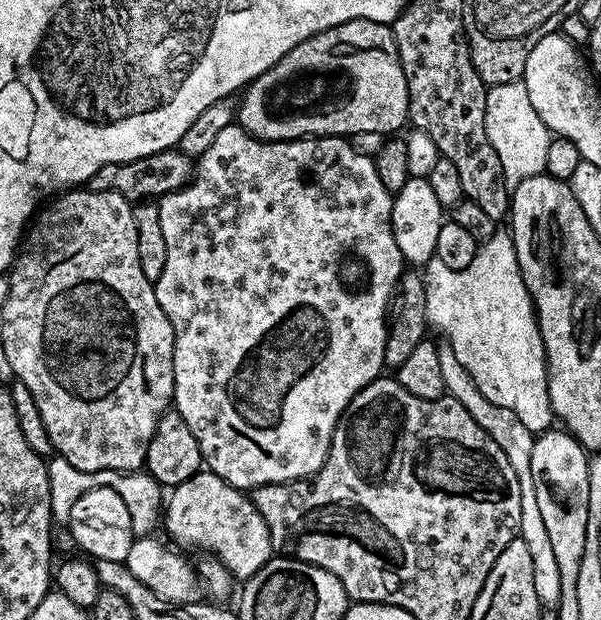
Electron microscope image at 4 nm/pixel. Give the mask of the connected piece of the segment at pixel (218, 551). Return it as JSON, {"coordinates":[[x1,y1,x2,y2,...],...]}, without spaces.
{"coordinates":[[201,470,195,472,186,482,175,485,171,489,172,497,167,497,166,503,162,508,162,528,168,531,167,539,173,545,184,548,201,548,204,554,211,554,215,559,220,560,228,567,229,574,232,575,233,581,243,582,249,580,266,562,271,560,274,555,270,530,266,526,266,518,258,514,254,506,251,495,245,494,241,489,227,484,218,474]]}

